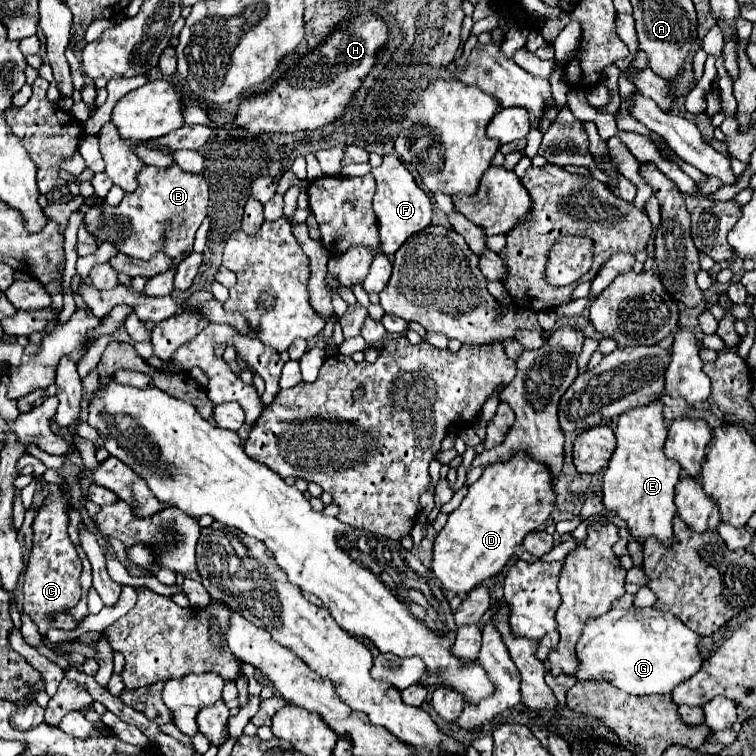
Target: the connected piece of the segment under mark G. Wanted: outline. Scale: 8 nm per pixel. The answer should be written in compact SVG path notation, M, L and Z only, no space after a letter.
M655 607L647 609L609 609L605 615L597 619L589 619L583 627L583 633L575 645L575 653L579 659L579 669L575 673L577 681L607 681L631 695L667 695L681 681L693 677L701 667L701 655L697 649L699 637L675 619L669 613L663 613Z

